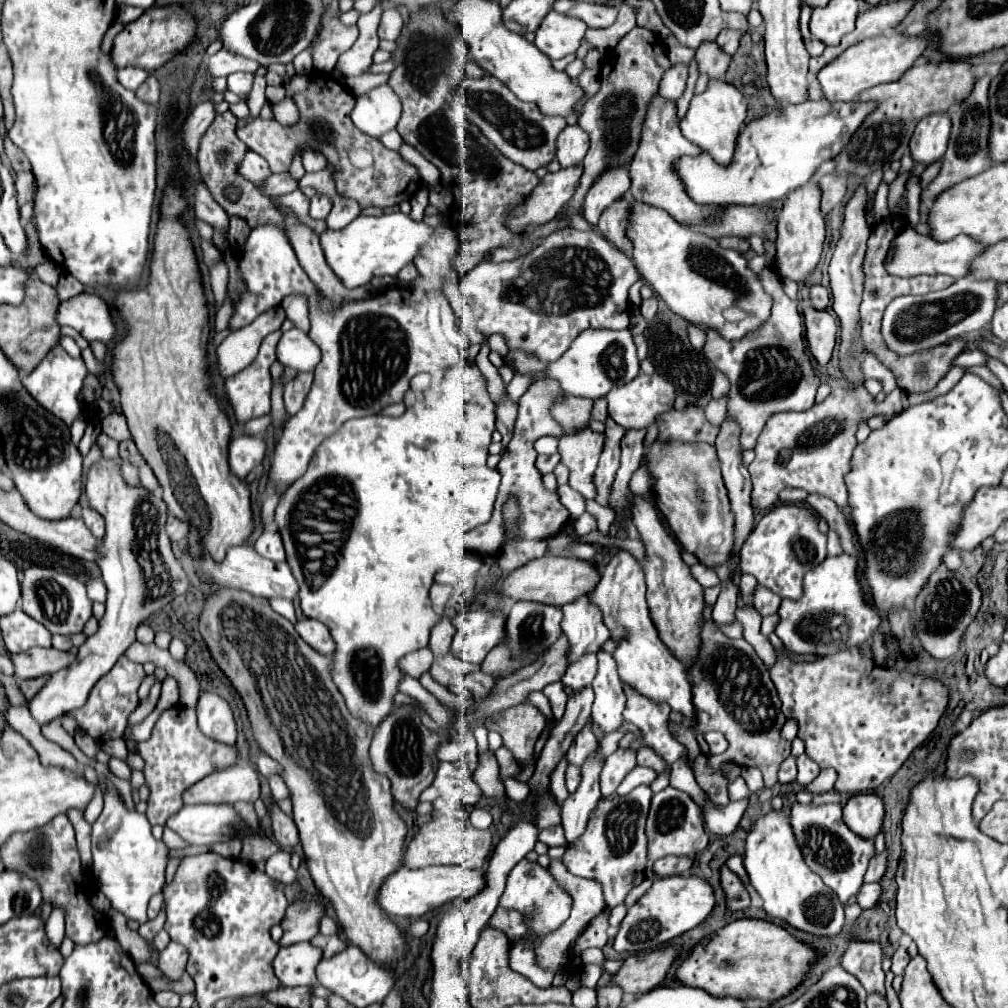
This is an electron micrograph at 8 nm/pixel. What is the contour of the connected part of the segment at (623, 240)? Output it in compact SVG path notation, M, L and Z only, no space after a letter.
M623 198L623 202L615 202L615 206L609 206L599 218L601 234L623 252L633 248L631 240L627 238L627 214L629 212L631 212L631 202Z

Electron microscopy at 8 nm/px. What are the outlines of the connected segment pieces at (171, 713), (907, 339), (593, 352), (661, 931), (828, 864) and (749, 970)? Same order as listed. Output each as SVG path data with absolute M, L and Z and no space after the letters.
M173 706L165 710L157 720L151 738L137 744L137 752L145 760L143 776L149 788L145 816L151 824L161 824L161 826L167 822L171 814L175 814L183 806L181 794L189 786L193 786L207 774L213 774L215 770L225 770L227 766L235 766L239 760L237 746L223 746L221 742L207 738L197 726L195 708L185 708L185 706Z
M969 276L957 278L949 288L929 292L925 296L901 296L895 298L883 316L881 334L889 350L901 356L909 356L919 350L927 350L939 344L947 344L953 338L965 338L979 332L995 312L997 282L975 282Z
M585 330L577 336L577 340L571 344L571 348L553 364L547 366L547 370L539 374L521 374L515 372L511 384L507 386L507 396L517 402L519 396L529 388L533 380L539 378L551 378L561 384L561 388L567 394L585 396L585 398L605 398L611 388L625 386L629 380L635 378L635 372L639 372L639 360L637 360L637 348L633 344L629 330Z
M665 876L653 882L653 886L627 910L615 936L617 952L649 952L657 944L665 944L675 936L701 924L715 906L713 886L697 876Z
M791 804L791 828L795 840L799 842L799 850L807 862L807 866L823 878L823 882L837 894L837 898L845 904L849 896L857 894L863 876L867 870L869 860L875 856L875 842L873 838L861 838L853 834L843 818L841 818L841 804Z
M735 920L717 930L707 942L705 938L689 950L687 958L677 966L675 978L691 988L707 990L715 998L759 998L779 1000L789 994L807 974L809 964L817 954L787 934L785 928L765 920Z

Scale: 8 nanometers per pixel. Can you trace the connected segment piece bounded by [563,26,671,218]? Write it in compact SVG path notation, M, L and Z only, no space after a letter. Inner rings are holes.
M635 26L627 36L623 36L621 42L613 48L613 52L623 52L623 54L609 54L603 60L603 68L599 74L601 88L595 96L591 96L585 102L583 112L579 116L579 126L589 134L591 148L583 160L585 172L583 172L581 184L571 200L573 208L563 208L563 214L567 214L569 218L581 210L587 190L593 186L597 176L607 166L631 162L631 158L639 146L641 126L645 120L647 104L657 94L663 72L671 66L663 40L657 34L653 34L651 30L645 30L641 26Z

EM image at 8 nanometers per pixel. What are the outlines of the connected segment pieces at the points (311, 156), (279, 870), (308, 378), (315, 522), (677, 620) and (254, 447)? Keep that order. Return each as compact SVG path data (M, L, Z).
M307 149L302 155L302 162L306 172L317 172L327 165L325 157L319 152Z
M277 850L273 856L267 858L267 864L265 864L265 872L275 878L277 882L295 882L297 880L297 872L291 868L289 864L289 852L285 850Z
M301 372L295 380L285 384L285 410L289 416L297 414L303 408L303 402L307 398L307 390L311 390L311 382L313 382L313 374L311 372Z
M427 306L427 328L429 328L429 342L433 340L433 348L437 348L445 356L445 364L449 370L445 370L445 376L439 384L431 384L429 390L425 390L423 400L419 400L413 408L407 408L407 412L399 418L375 414L375 416L365 416L365 418L355 418L343 424L343 428L333 434L329 440L323 442L323 446L317 448L307 472L295 480L281 496L281 502L275 512L275 524L279 526L285 552L287 552L287 564L291 566L293 576L297 578L299 584L299 600L301 600L301 610L307 618L323 622L331 638L335 642L335 652L331 656L331 676L333 682L337 684L339 692L347 700L347 708L363 722L367 722L373 730L387 718L393 706L393 696L399 692L399 682L405 678L405 672L399 668L399 660L419 648L425 648L429 644L429 634L431 628L439 622L439 614L435 614L431 600L429 600L429 588L433 584L433 576L439 570L437 562L441 556L441 542L445 542L445 536L453 532L455 528L475 528L491 520L493 514L493 504L497 498L497 488L501 482L501 474L493 468L487 466L487 448L491 444L491 434L495 432L495 404L489 398L489 392L485 388L485 378L479 372L477 364L468 359L469 339L461 334L455 324L457 317L451 307L435 308Z
M635 496L631 498L631 514L633 514L633 524L637 526L641 540L647 548L647 562L643 564L643 570L647 578L647 604L651 620L659 632L661 642L689 670L689 666L697 662L701 650L701 628L703 628L703 606L705 606L703 586L691 576L689 566L681 560L681 548L665 532L655 506Z
M243 434L229 442L229 468L241 480L263 462L263 456L265 456L265 442L261 438Z

